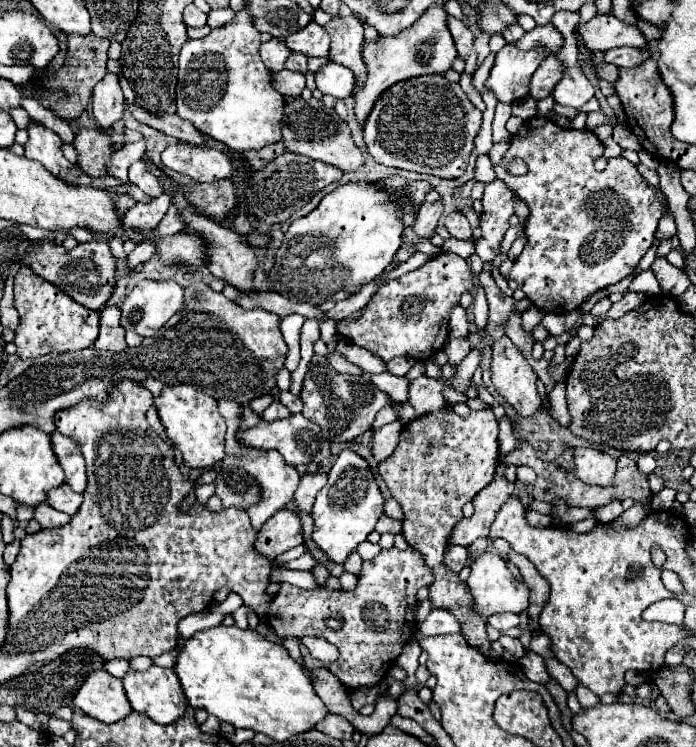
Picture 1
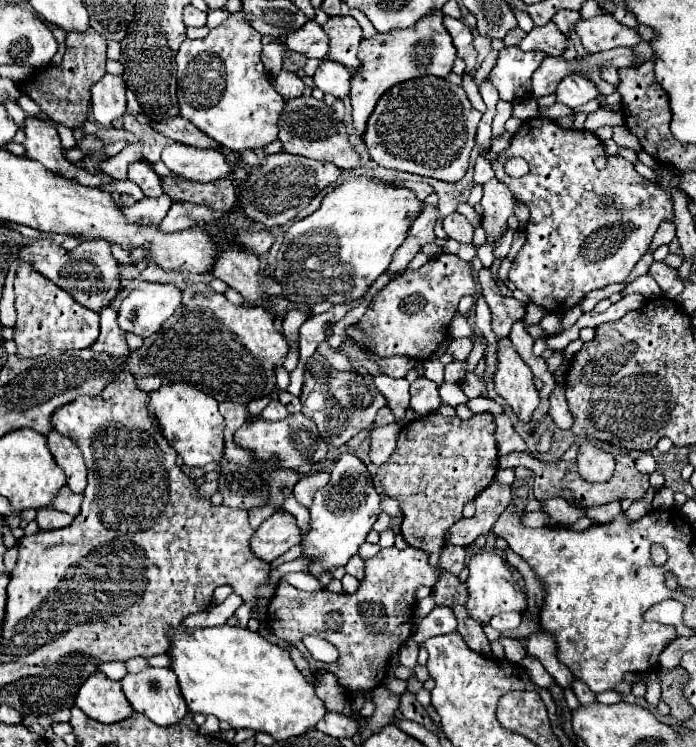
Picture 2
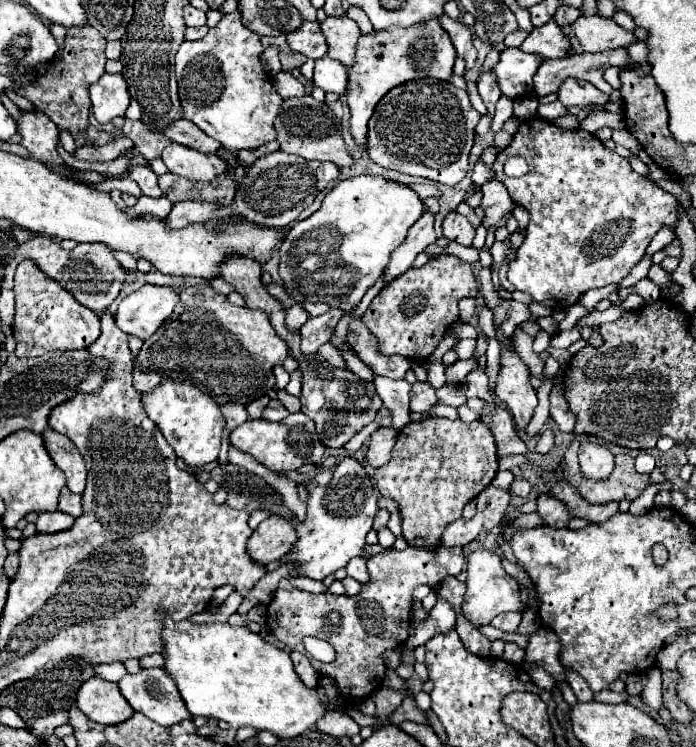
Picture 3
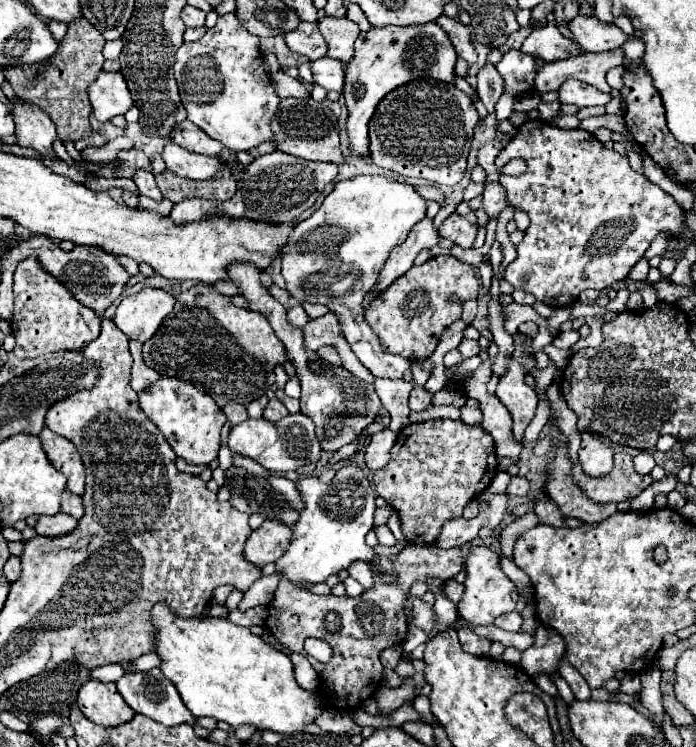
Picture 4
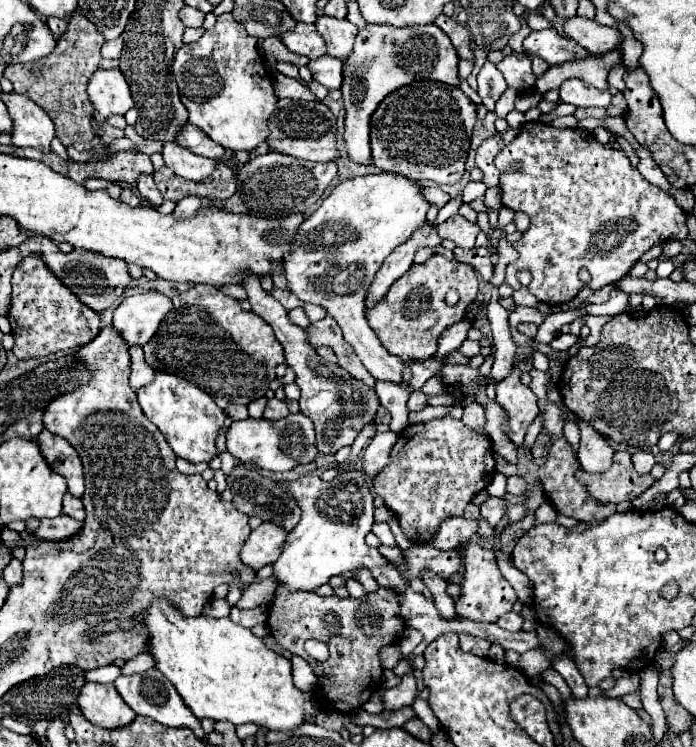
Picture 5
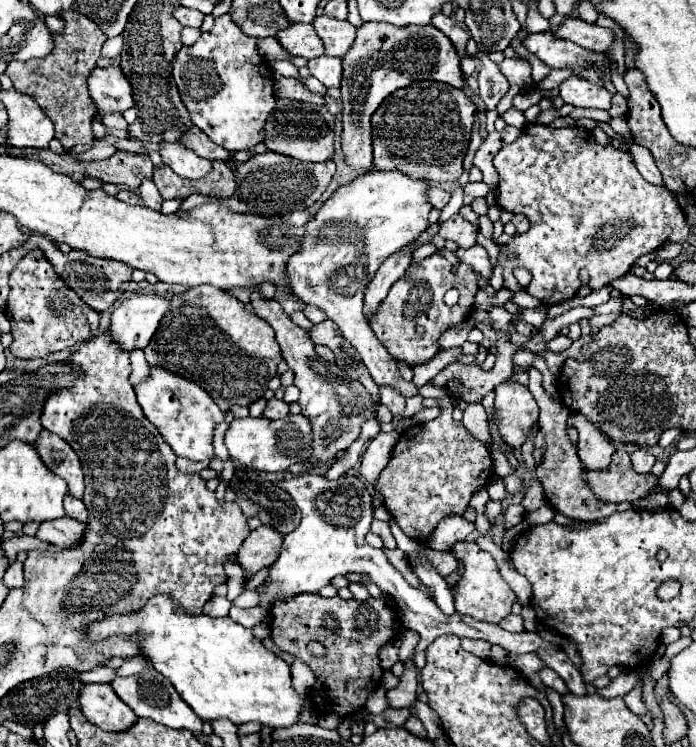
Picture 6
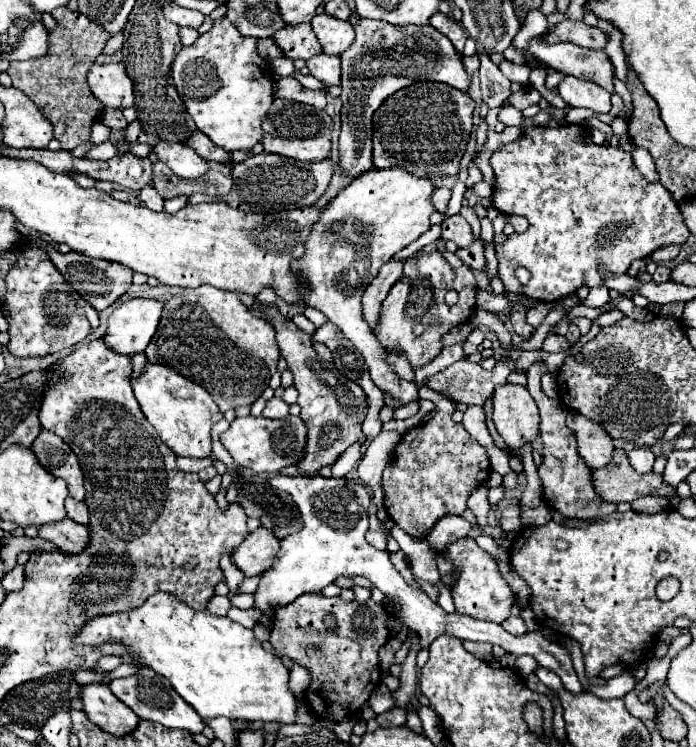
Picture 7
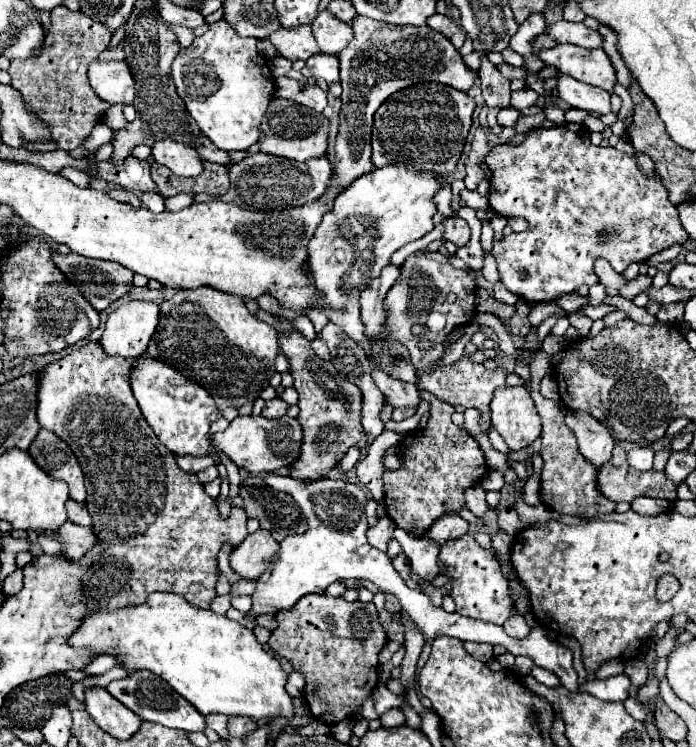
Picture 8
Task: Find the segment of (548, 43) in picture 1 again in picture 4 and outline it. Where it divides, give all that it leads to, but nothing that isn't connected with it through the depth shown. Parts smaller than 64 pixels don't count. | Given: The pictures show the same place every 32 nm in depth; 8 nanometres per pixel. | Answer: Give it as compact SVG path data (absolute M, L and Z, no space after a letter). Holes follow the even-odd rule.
M554 13L548 14L547 17L548 26L534 28L532 34L524 40L522 52L530 54L530 56L538 56L544 62L558 62L558 60L566 60L570 56L584 54L584 50L572 38L562 36L560 30L554 26Z

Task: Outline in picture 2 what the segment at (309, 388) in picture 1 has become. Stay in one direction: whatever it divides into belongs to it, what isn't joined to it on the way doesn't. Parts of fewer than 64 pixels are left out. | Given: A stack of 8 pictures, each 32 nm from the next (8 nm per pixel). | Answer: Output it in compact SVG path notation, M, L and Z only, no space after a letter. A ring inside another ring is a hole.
M330 364L306 366L300 400L302 414L316 422L322 440L332 446L344 446L352 436L370 426L376 412L386 406L386 400L378 394L372 378L362 378L354 372L338 372Z

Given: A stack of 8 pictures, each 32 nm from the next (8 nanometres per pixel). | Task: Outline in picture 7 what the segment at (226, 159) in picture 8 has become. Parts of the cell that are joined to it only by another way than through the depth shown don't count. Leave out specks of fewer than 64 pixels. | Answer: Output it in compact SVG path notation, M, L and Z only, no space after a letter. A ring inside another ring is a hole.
M198 130L198 134L196 136L192 136L192 140L188 140L188 146L192 146L196 152L198 152L198 156L202 156L204 160L214 160L214 162L224 162L224 164L228 164L230 162L230 154L228 152L224 152L222 148L216 148L216 144L212 144L200 130Z

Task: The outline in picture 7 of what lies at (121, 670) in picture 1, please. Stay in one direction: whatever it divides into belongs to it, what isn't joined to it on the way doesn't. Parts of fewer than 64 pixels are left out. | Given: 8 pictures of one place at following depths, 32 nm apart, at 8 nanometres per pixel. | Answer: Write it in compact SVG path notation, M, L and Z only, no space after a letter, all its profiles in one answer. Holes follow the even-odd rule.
M78 670L72 672L74 680L78 680L78 684L86 684L86 682L98 682L100 678L104 678L104 672L90 672L90 670Z

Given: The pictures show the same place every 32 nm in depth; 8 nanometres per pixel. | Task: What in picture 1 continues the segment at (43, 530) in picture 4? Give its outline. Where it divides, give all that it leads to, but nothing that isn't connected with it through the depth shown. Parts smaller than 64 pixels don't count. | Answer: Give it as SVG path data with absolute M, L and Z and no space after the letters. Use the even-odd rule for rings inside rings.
M40 504L40 508L34 508L34 520L38 520L40 528L58 528L68 524L68 520L72 520L72 516L52 510L52 506L48 504Z

